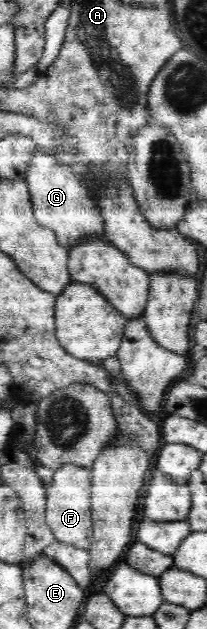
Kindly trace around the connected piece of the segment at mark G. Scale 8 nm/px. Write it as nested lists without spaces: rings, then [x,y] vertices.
[[[33,151],[31,164],[25,175],[34,216],[39,224],[55,232],[56,240],[64,248],[73,248],[84,240],[98,239],[106,235],[106,225],[97,203],[87,197],[87,192],[67,165],[60,164],[49,152]]]

